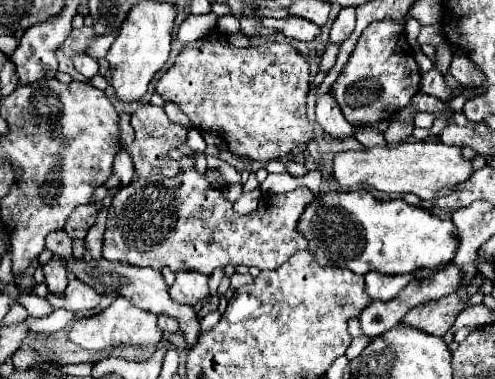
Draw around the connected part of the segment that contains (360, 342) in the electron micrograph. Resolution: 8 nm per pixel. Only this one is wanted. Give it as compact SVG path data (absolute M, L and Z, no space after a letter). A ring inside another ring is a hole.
M368 336L358 337L352 340L350 347L348 347L346 351L346 357L352 361L352 359L356 359L360 353L362 353L362 349L368 345L368 341L371 341L372 338Z

